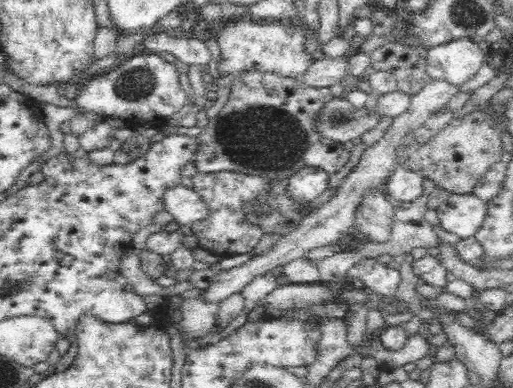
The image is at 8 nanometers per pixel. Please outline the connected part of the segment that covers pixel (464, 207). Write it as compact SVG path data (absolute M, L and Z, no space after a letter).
M472 193L450 194L435 210L442 229L463 240L474 236L478 231L486 215L486 202Z

